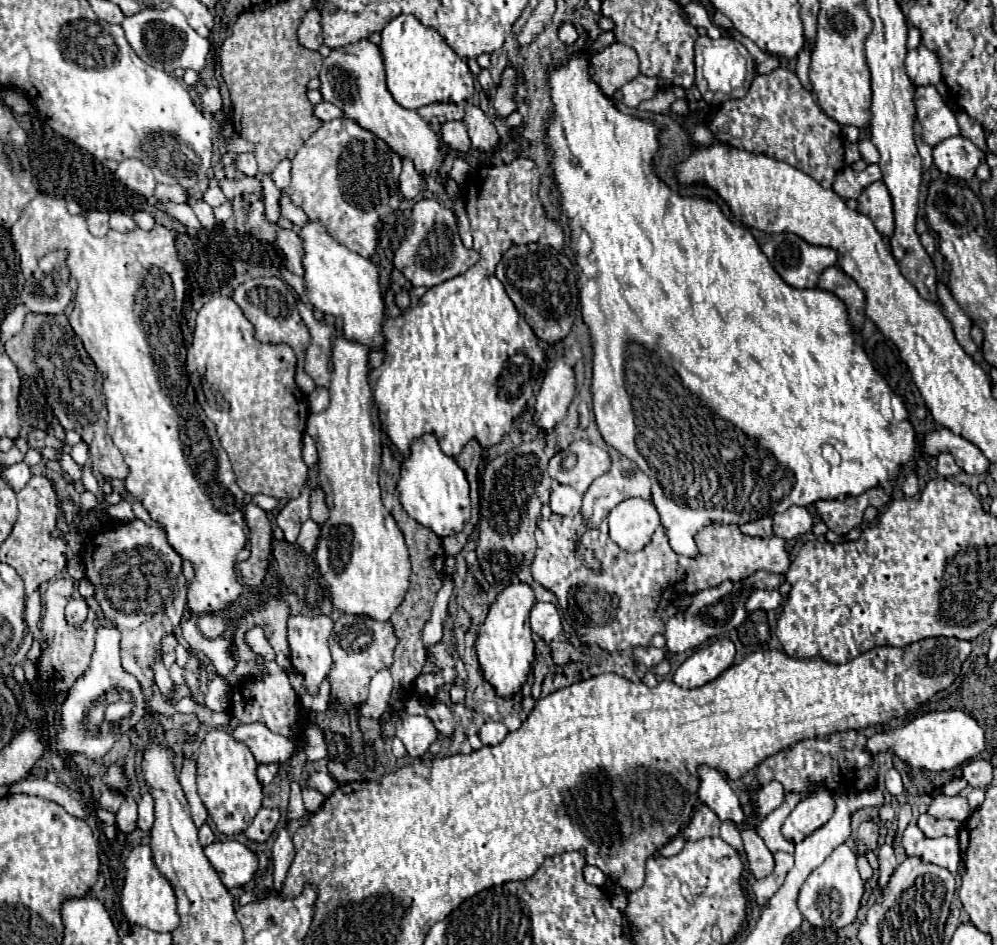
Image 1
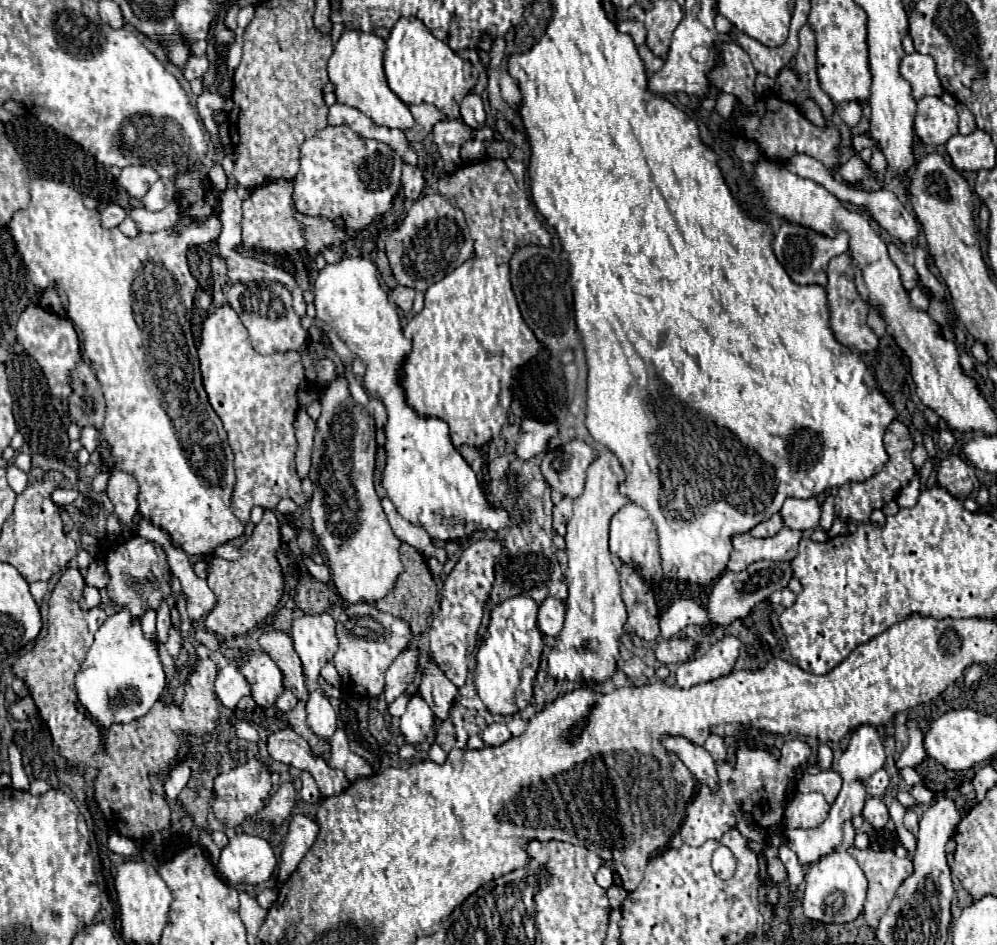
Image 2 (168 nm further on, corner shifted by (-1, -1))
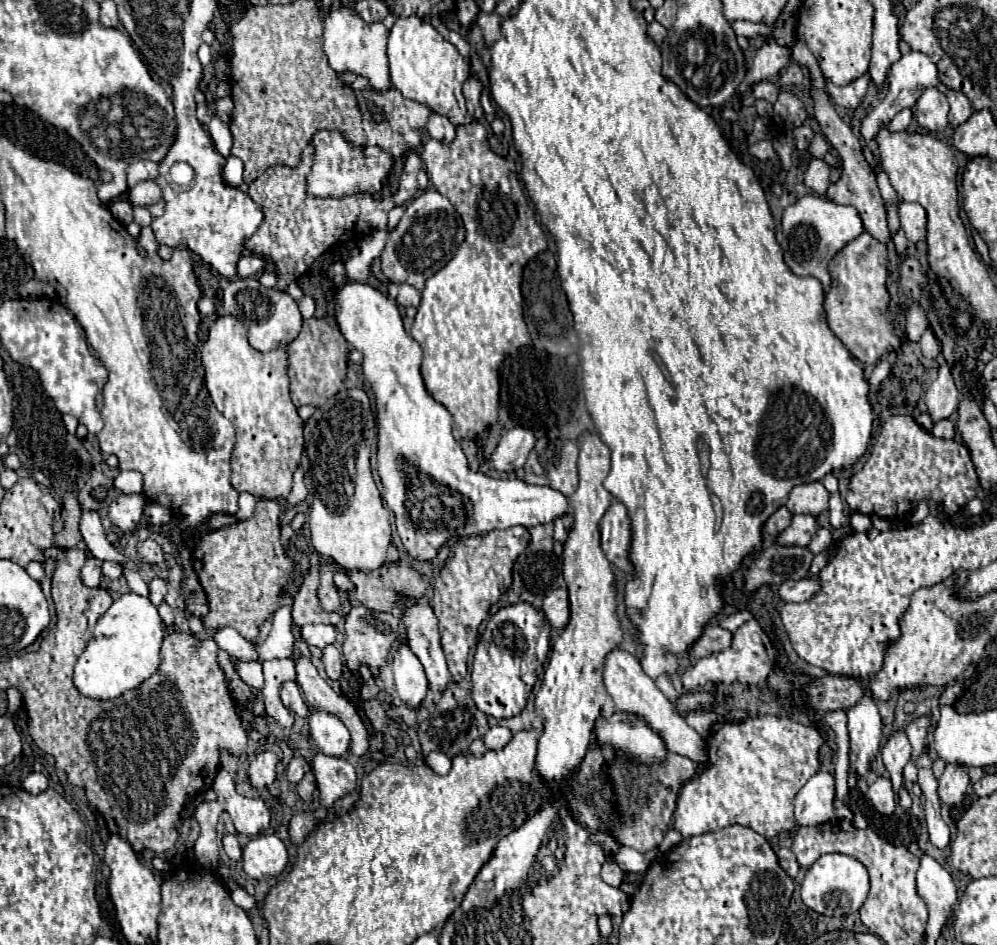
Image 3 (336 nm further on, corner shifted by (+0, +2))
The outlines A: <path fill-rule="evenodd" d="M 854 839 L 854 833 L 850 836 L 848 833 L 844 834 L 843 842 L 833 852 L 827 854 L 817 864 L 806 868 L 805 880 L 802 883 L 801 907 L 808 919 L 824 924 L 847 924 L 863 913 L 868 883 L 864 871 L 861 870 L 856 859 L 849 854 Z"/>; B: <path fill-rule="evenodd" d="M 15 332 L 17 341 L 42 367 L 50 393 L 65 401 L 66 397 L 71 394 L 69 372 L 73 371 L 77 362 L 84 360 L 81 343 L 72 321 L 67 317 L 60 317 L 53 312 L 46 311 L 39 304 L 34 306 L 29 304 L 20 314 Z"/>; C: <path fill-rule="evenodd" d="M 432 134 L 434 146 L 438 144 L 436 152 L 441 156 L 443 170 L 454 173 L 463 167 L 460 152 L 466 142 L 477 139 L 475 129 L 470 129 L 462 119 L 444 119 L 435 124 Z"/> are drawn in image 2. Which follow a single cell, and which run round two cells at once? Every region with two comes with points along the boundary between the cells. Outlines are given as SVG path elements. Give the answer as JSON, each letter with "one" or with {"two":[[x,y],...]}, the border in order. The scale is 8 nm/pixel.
{"A":"one","B":"one","C":"one"}

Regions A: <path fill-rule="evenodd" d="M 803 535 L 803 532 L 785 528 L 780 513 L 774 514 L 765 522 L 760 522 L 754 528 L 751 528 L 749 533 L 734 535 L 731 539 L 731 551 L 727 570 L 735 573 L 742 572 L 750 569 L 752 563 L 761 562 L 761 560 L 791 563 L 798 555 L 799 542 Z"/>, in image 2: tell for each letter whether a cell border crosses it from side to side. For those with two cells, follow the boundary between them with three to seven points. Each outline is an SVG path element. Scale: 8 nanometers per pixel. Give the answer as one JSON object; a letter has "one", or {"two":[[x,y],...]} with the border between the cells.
{"A":{"two":[[783,527],[773,536],[768,537],[754,537],[748,533]]}}

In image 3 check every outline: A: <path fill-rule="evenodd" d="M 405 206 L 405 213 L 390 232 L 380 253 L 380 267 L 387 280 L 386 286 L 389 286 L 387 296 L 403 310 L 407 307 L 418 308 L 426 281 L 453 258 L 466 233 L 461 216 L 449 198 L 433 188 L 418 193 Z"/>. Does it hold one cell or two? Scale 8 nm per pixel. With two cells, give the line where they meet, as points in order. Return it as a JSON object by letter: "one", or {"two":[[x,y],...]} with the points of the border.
{"A":{"two":[[387,283],[390,281],[397,283],[406,282],[421,292]]}}

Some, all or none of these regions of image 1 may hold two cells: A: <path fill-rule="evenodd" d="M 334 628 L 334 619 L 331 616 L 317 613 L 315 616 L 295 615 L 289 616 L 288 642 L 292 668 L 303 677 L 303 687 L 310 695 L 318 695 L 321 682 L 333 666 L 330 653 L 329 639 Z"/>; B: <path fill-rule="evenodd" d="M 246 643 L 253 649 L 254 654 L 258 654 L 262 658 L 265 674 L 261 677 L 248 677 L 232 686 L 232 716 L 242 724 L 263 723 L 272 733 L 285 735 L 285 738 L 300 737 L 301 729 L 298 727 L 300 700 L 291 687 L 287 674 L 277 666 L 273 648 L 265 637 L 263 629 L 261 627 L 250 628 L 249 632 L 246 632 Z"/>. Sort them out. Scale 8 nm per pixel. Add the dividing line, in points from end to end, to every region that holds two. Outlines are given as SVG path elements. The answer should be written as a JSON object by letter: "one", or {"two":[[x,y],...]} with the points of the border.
{"A":"one","B":"one"}

